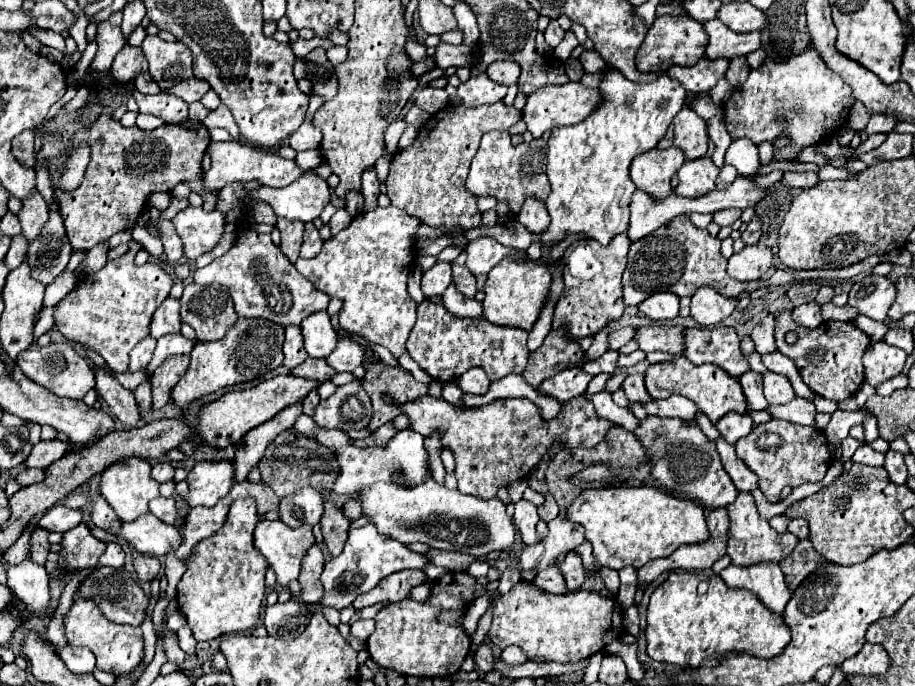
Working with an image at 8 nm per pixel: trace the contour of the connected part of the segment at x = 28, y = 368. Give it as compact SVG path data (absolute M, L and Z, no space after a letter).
M51 342L49 346L41 348L37 344L31 344L31 348L23 350L19 354L19 360L17 360L19 368L27 374L27 378L35 380L39 386L47 388L49 392L57 394L57 396L69 396L69 398L83 398L91 388L95 388L95 376L93 376L93 370L91 366L87 364L87 360L83 356L77 354L77 350L67 344L67 342L61 342L61 344L55 344Z

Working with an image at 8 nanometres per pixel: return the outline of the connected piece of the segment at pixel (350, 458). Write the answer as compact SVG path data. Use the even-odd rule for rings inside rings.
M301 414L293 426L297 432L301 432L307 438L315 438L319 444L327 446L327 450L335 452L335 458L339 460L339 476L333 484L333 492L339 496L351 496L347 500L347 504L343 506L343 514L349 522L355 522L361 518L363 508L359 504L359 492L363 490L363 486L367 484L375 484L375 482L395 482L397 486L417 486L423 484L429 476L431 476L431 460L427 456L427 448L425 448L425 438L419 436L419 432L407 428L407 430L399 430L389 442L387 448L359 448L351 442L351 438L341 432L341 430L325 430L319 428L311 416Z

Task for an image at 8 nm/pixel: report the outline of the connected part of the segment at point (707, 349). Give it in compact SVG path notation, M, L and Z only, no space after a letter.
M685 328L683 356L693 364L717 364L731 376L749 370L747 358L739 350L739 336L733 328Z

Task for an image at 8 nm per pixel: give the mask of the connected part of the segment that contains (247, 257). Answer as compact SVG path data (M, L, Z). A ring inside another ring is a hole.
M251 230L241 234L225 256L215 258L205 268L197 268L193 280L199 286L211 282L227 286L235 302L235 312L241 318L267 318L281 326L299 326L309 314L327 310L331 300L297 272L297 268L273 244L269 234L257 234Z

